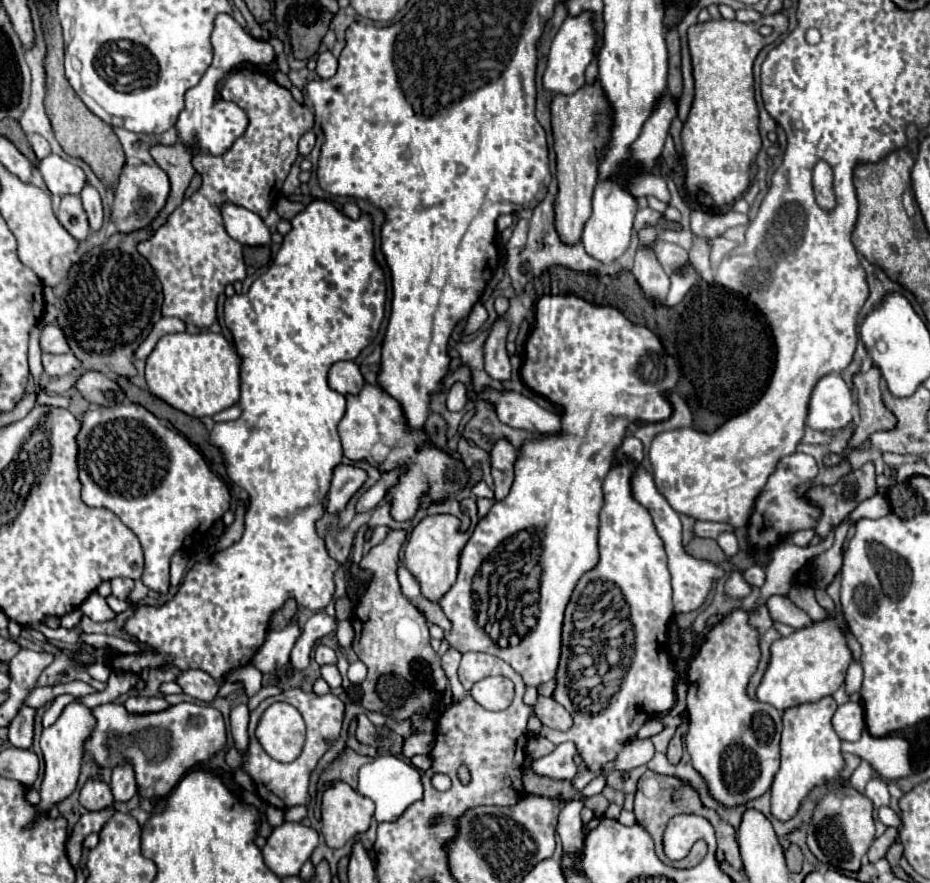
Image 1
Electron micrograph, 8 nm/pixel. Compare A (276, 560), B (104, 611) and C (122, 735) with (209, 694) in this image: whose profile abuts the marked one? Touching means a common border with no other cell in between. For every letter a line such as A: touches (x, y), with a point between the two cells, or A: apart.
A: touches (203, 671)
B: apart
C: touches (203, 703)

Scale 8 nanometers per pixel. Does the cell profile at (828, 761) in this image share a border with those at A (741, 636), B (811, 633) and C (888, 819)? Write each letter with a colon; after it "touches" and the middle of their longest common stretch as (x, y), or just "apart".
A: touches (773, 777)
B: touches (807, 701)
C: apart

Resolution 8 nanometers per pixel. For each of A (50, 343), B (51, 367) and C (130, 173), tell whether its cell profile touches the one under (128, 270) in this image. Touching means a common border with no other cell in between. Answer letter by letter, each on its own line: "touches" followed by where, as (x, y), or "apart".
A: touches (65, 336)
B: touches (73, 369)
C: touches (136, 229)

